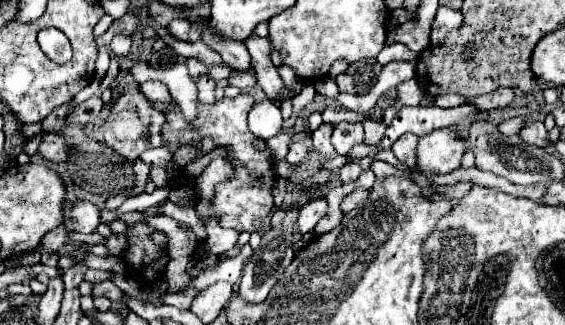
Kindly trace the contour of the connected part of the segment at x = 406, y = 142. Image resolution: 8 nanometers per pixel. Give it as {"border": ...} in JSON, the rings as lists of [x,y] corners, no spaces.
{"border":[[[402,134],[394,142],[392,152],[396,154],[396,158],[400,162],[404,162],[412,168],[412,166],[416,166],[416,146],[418,146],[418,136],[416,134]]]}

